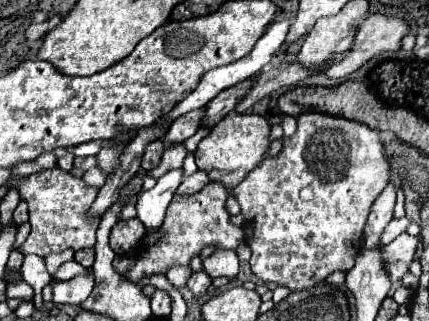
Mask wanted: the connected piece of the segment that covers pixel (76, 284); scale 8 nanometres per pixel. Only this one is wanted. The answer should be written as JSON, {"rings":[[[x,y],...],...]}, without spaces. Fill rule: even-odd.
{"rings":[[[88,269],[82,275],[76,275],[70,281],[52,281],[54,285],[54,303],[80,305],[94,287],[94,271]]]}

